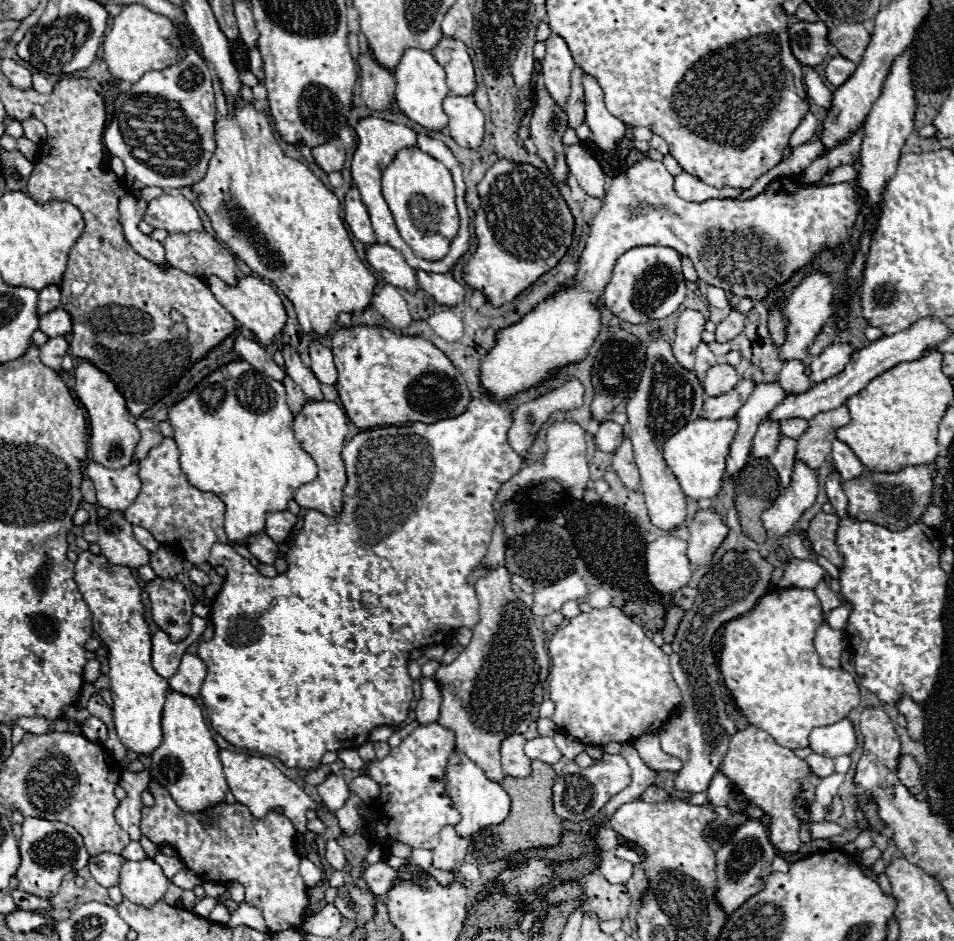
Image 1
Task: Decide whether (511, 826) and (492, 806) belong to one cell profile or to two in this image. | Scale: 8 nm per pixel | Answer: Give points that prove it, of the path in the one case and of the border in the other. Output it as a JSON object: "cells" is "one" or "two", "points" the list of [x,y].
{"cells":"two","points":[[468,839],[485,828],[501,824],[509,815],[511,799],[501,785]]}

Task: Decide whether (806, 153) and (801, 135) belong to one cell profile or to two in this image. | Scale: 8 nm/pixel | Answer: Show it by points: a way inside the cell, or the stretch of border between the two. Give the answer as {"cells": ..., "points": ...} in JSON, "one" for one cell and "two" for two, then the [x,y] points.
{"cells":"two","points":[[782,160],[789,158],[795,148],[805,144],[805,142],[814,140],[817,136]]}

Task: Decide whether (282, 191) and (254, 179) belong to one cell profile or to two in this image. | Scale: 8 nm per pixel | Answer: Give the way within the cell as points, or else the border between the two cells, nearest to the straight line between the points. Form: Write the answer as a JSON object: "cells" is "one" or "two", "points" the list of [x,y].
{"cells":"one","points":[[269,185]]}

